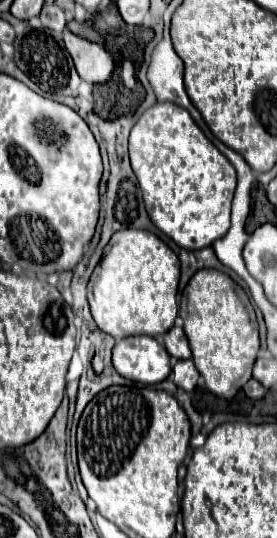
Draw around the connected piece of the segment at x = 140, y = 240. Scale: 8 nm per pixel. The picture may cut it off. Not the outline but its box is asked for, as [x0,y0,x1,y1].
[91,230,179,340]

